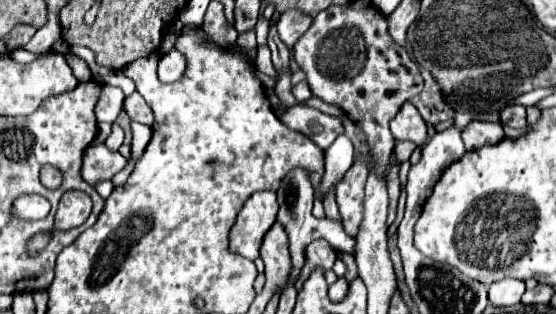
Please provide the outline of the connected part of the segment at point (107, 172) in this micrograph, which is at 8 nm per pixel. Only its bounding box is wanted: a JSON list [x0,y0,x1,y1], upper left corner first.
[80,144,130,186]

